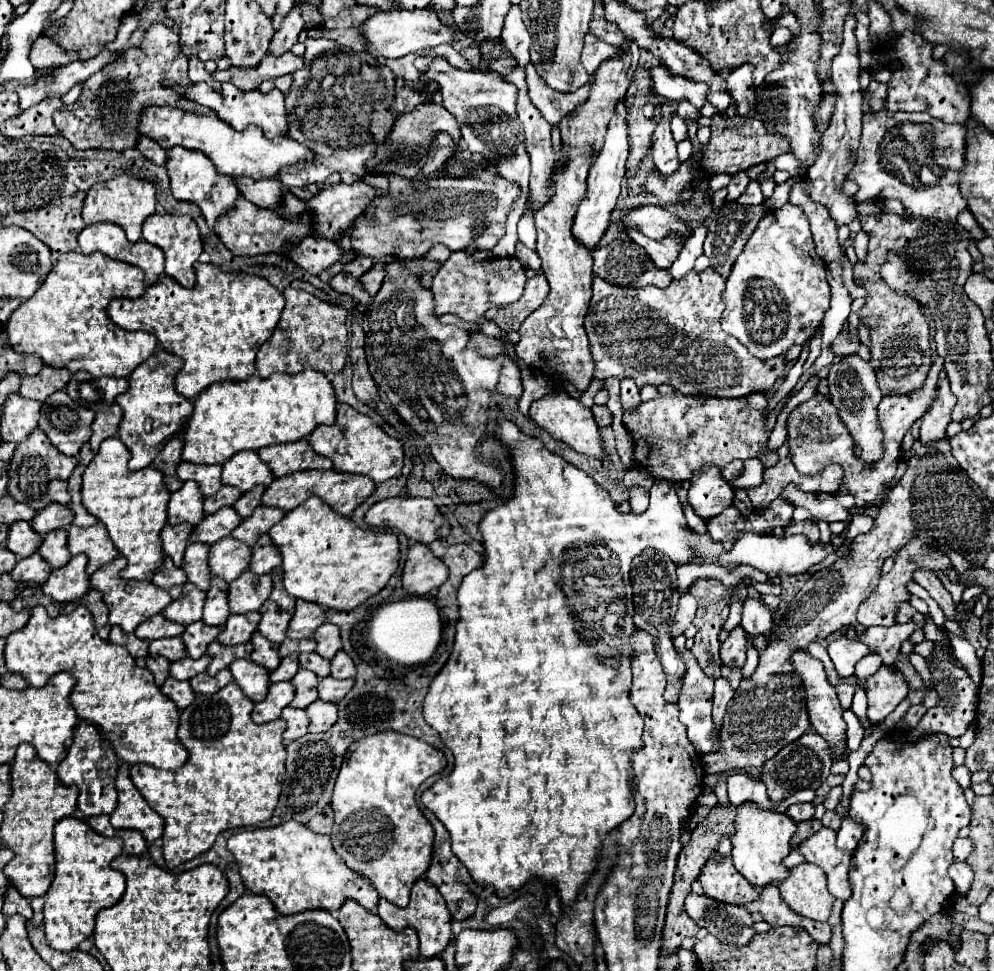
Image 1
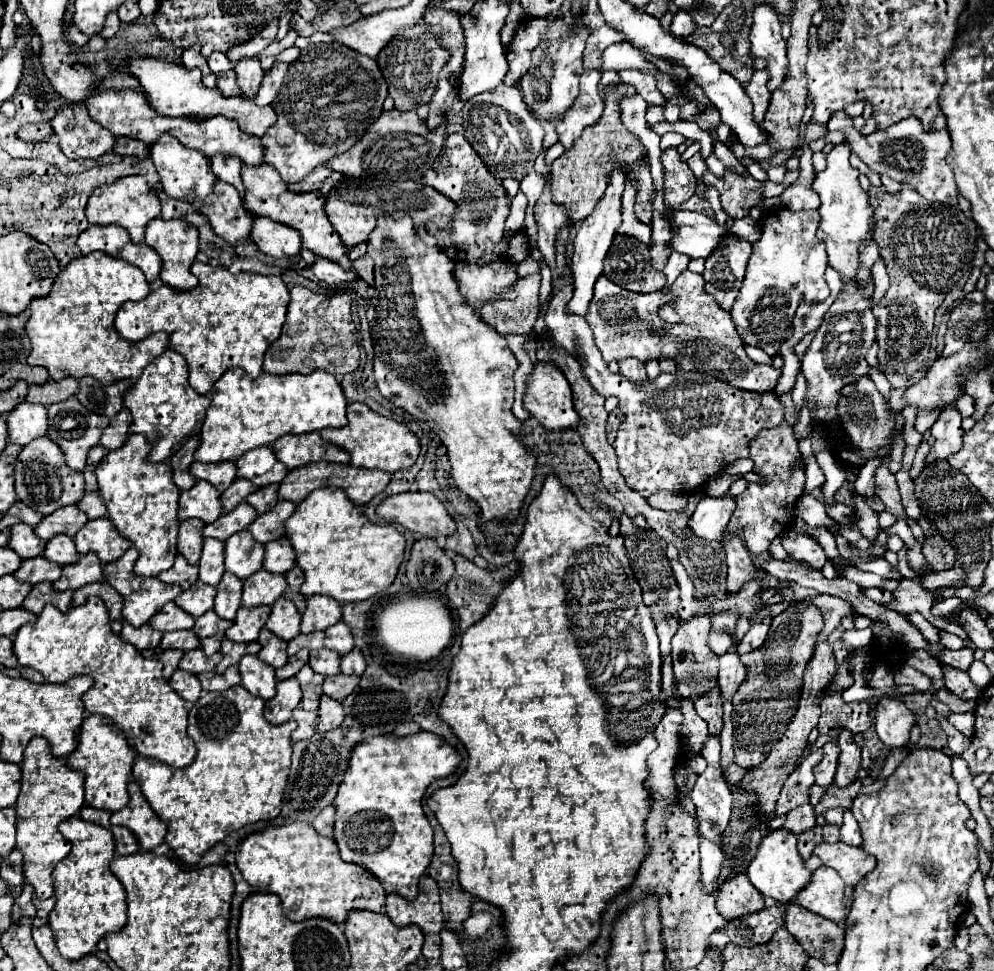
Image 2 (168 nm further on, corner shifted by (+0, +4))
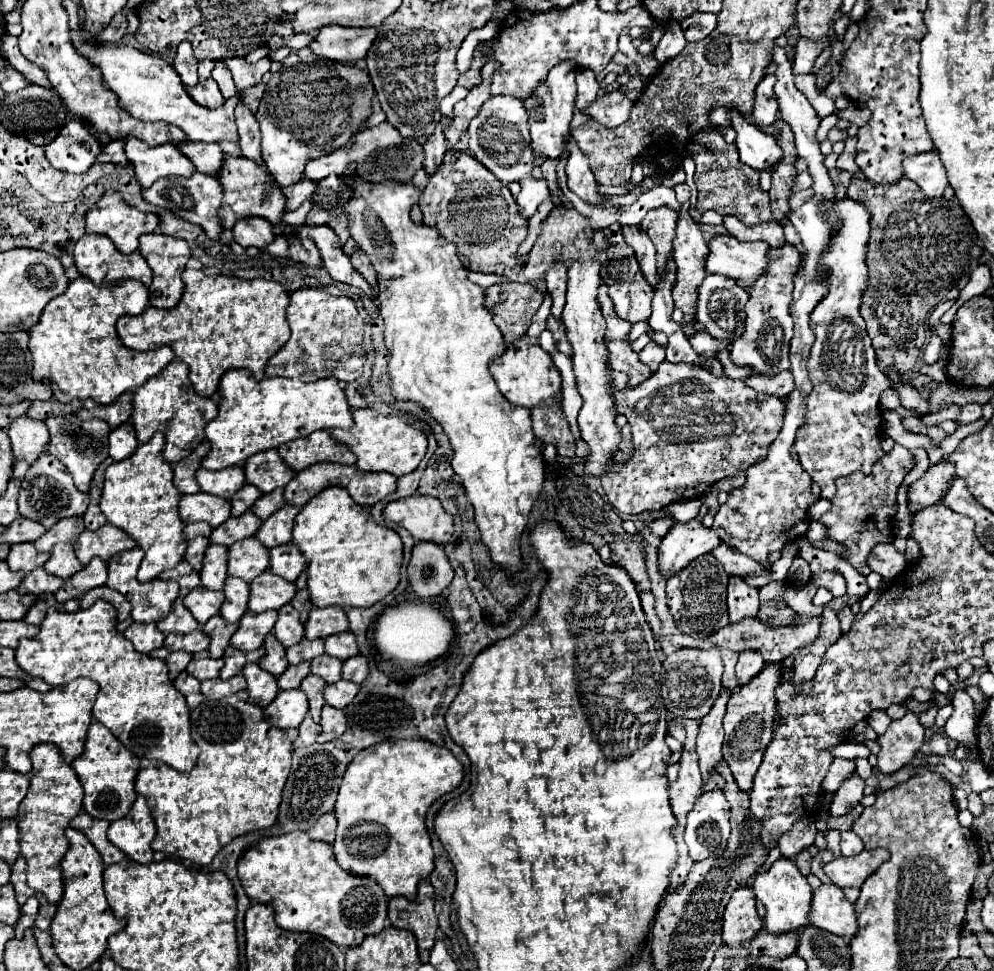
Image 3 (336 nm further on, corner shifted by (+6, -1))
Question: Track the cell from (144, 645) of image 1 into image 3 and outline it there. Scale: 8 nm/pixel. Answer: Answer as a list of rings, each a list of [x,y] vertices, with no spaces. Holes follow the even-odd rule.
[[[133,622],[127,630],[125,630],[125,638],[135,646],[137,652],[141,654],[149,654],[151,650],[157,650],[163,646],[165,634],[157,630],[155,624],[147,622],[147,624],[137,624]]]

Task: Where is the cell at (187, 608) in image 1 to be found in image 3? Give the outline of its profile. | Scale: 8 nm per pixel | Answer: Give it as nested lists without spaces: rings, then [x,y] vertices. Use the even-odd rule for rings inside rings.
[[[197,588],[197,590],[191,590],[185,596],[183,602],[191,610],[195,620],[199,624],[205,624],[211,616],[219,614],[223,600],[225,600],[223,592],[213,592],[213,590],[207,590],[207,588]]]

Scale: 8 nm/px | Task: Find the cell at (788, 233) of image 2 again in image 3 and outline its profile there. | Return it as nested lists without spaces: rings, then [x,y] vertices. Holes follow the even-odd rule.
[[[785,244],[781,248],[771,248],[769,258],[773,258],[773,266],[769,266],[769,274],[765,278],[755,282],[745,306],[745,334],[731,346],[731,362],[735,366],[751,368],[751,376],[775,376],[791,368],[789,342],[793,338],[793,318],[789,314],[789,304],[793,294],[793,276],[801,256],[795,246]]]

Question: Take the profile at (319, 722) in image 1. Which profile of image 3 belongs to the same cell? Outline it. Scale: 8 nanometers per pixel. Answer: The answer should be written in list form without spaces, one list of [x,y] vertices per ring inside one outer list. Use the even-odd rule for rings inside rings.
[[[325,704],[323,712],[321,712],[321,726],[323,726],[323,732],[319,734],[317,742],[331,742],[331,740],[341,738],[345,734],[345,730],[347,730],[345,712]]]

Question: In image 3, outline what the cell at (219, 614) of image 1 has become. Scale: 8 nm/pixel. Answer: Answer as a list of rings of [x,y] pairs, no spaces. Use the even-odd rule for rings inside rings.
[[[227,578],[225,582],[225,602],[221,606],[221,616],[227,622],[239,622],[241,616],[247,612],[247,602],[249,602],[249,584],[243,582],[241,578]]]

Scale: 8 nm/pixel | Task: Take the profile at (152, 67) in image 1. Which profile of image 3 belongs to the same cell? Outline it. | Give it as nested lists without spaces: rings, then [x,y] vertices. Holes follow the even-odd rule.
[[[69,120],[55,142],[45,148],[45,158],[55,170],[83,174],[93,166],[99,152],[101,146],[85,124],[81,120]]]

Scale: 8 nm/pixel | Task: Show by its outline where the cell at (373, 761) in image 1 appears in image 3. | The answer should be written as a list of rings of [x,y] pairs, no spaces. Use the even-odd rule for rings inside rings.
[[[385,740],[361,750],[347,766],[335,804],[339,826],[333,850],[339,866],[351,874],[377,880],[377,884],[389,898],[405,896],[413,900],[419,880],[427,878],[435,870],[435,854],[431,848],[431,838],[427,834],[425,814],[439,796],[455,790],[461,784],[463,776],[463,766],[451,754],[451,750],[427,740]]]

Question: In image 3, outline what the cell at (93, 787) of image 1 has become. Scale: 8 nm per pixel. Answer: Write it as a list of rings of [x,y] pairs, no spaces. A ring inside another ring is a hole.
[[[93,722],[87,734],[87,744],[85,744],[85,754],[75,758],[71,762],[71,768],[77,772],[83,788],[85,788],[85,800],[83,808],[89,816],[101,818],[107,822],[125,818],[129,814],[137,792],[135,792],[135,776],[139,772],[141,760],[125,748],[109,728],[105,728],[101,722]]]

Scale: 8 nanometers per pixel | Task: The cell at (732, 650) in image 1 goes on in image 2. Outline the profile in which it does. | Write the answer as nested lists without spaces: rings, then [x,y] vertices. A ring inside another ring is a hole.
[[[723,653],[719,657],[719,685],[723,697],[731,697],[745,679],[745,665],[739,653]]]

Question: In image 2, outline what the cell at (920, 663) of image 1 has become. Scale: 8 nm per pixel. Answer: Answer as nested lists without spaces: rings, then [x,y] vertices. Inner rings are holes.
[[[946,688],[940,689],[936,696],[941,702],[949,707],[951,713],[975,711],[976,701],[963,701]]]

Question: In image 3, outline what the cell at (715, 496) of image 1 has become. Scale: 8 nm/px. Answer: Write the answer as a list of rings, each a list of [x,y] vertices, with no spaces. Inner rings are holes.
[[[699,520],[675,524],[659,544],[659,572],[665,580],[685,570],[695,558],[721,544],[721,530],[705,528]]]

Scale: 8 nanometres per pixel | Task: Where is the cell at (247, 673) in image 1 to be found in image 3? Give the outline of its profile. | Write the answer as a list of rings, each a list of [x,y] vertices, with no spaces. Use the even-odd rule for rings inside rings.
[[[249,662],[243,670],[243,676],[247,680],[249,702],[265,708],[275,700],[275,696],[279,692],[279,686],[277,686],[277,678],[273,674],[259,668],[259,664]]]

